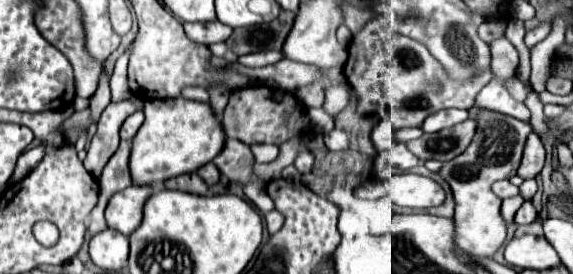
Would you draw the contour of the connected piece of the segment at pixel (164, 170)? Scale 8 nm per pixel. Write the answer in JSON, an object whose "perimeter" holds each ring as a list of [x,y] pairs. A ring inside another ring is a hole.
{"perimeter":[[[186,98],[148,100],[144,114],[146,120],[134,136],[130,150],[130,174],[134,186],[162,184],[180,174],[196,172],[200,166],[212,162],[224,146],[224,130],[210,104]]]}

